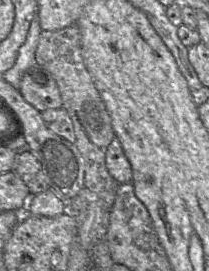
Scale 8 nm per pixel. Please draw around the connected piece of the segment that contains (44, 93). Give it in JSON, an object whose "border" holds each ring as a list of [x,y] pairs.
{"border":[[[35,64],[22,75],[19,91],[39,112],[62,108],[58,85],[49,71]]]}

